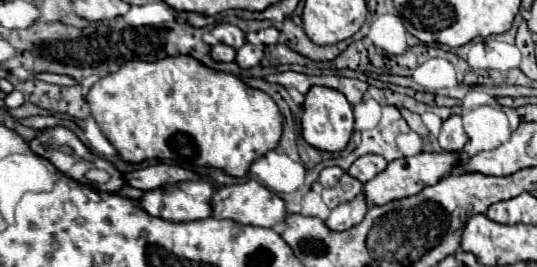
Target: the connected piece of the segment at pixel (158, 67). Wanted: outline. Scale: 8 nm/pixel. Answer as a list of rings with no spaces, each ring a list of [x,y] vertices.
[[[175,55],[159,61],[127,61],[119,71],[101,77],[87,93],[93,119],[113,143],[117,153],[129,163],[147,159],[171,161],[181,167],[217,167],[233,177],[245,177],[249,165],[275,149],[283,133],[283,117],[275,101],[259,89],[247,87],[239,77],[215,71],[191,55]]]

